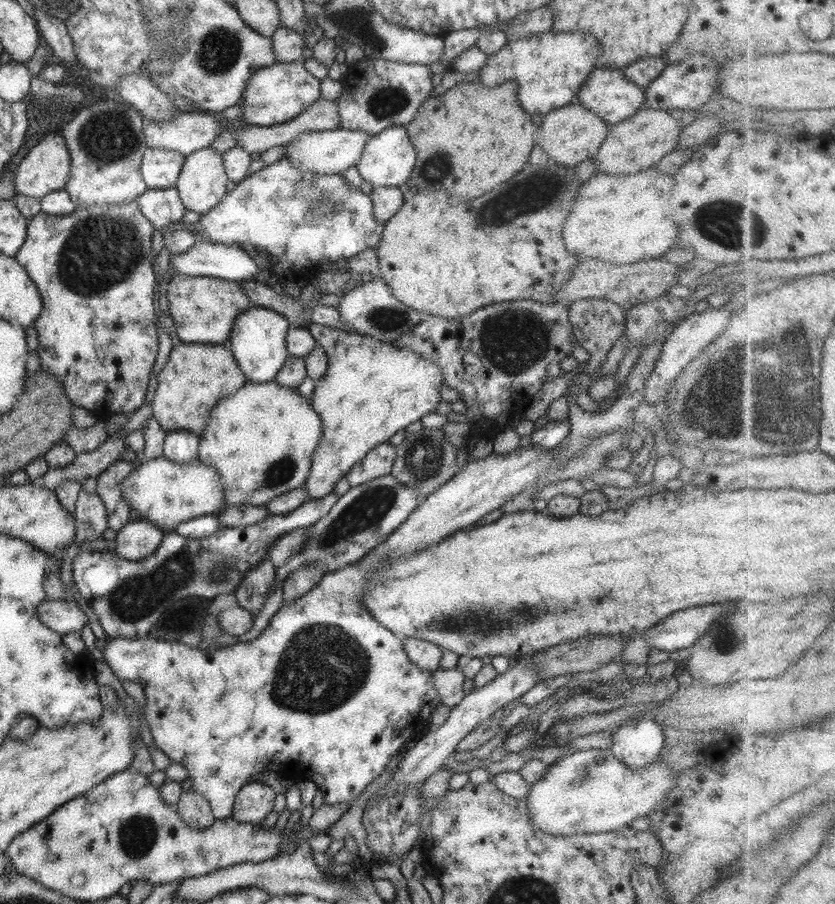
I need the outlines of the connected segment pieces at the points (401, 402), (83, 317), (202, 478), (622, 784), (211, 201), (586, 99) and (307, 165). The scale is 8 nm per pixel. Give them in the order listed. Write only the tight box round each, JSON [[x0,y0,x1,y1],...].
[[303,322,445,500],[15,200,158,414],[120,457,226,533],[524,749,679,836],[175,147,230,214],[575,68,645,125],[283,129,370,174]]

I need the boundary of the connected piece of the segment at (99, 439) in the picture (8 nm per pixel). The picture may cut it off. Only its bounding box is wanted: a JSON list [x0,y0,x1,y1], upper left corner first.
[62,420,109,455]

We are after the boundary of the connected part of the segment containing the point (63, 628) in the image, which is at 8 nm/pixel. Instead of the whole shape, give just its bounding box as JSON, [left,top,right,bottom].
[37,599,89,636]

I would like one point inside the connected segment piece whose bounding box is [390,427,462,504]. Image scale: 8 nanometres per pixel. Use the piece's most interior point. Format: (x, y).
(425, 459)

